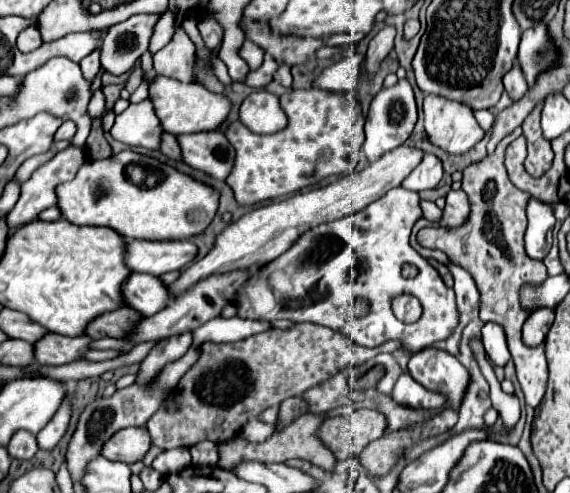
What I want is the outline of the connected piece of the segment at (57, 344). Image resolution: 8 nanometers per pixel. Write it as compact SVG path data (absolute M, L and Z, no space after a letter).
M47 334L43 340L39 340L39 344L35 344L35 360L45 366L61 366L77 360L99 362L117 356L113 350L95 350L89 344L89 336L71 338L61 334Z

